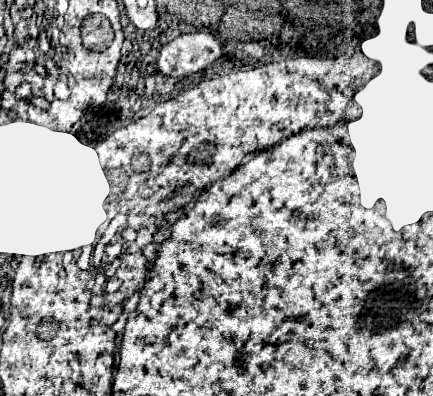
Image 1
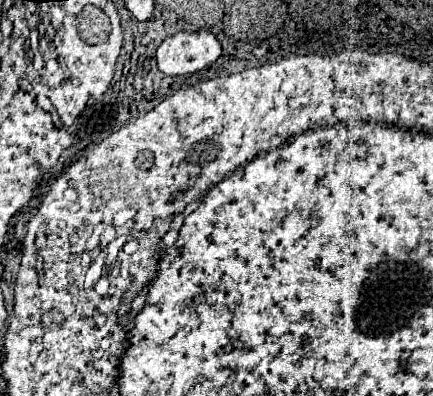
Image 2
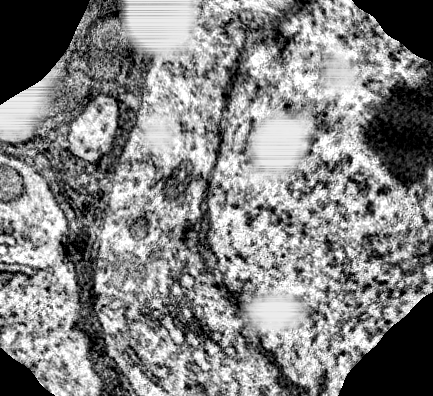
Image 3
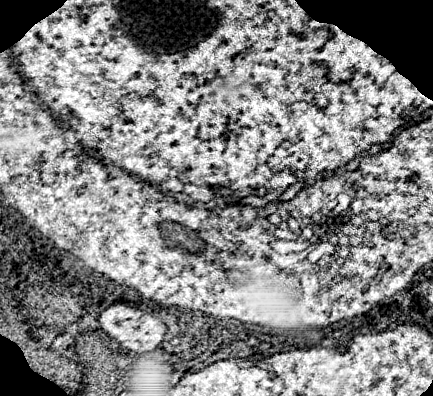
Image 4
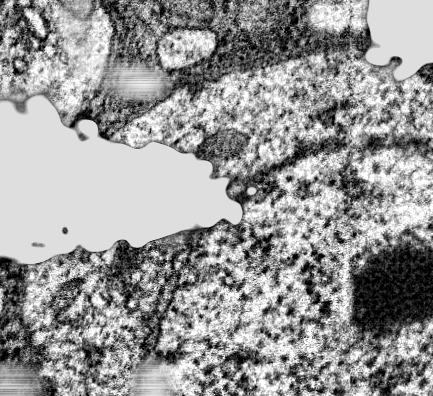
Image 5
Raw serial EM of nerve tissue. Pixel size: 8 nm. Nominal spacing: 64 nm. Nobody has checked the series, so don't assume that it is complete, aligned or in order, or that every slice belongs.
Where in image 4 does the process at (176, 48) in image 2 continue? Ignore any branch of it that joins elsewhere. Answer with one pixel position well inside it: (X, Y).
(138, 329)

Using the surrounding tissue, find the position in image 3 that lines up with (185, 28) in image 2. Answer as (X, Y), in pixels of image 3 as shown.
(75, 115)

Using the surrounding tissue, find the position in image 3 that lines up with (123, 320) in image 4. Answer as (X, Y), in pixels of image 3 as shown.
(99, 119)

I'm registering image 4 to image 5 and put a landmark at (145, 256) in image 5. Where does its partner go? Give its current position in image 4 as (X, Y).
(311, 210)

